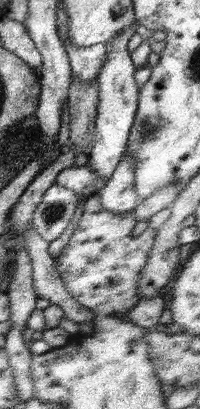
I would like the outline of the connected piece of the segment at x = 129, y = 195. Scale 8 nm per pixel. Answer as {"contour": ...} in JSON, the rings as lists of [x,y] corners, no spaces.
{"contour":[[[127,152],[109,177],[107,183],[97,189],[101,205],[113,213],[131,212],[143,199],[135,191],[135,159]]]}

